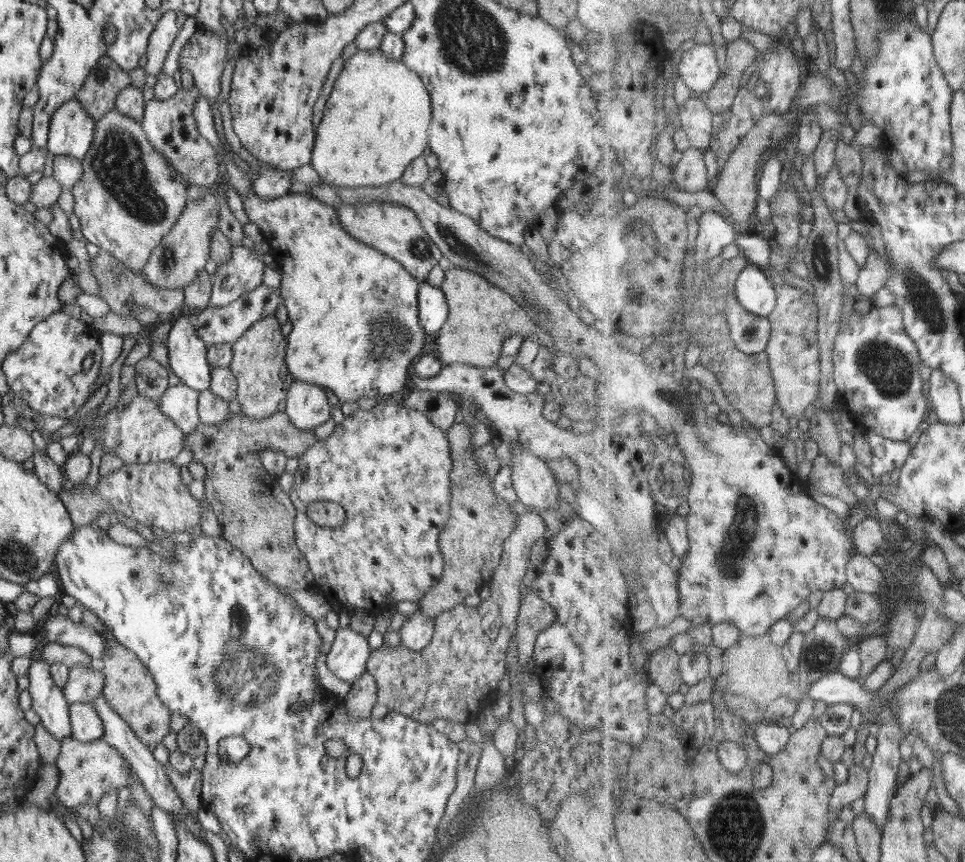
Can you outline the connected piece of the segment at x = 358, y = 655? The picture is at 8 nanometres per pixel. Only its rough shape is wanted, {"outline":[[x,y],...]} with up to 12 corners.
{"outline":[[339,627],[326,666],[351,685],[365,674],[368,638]]}

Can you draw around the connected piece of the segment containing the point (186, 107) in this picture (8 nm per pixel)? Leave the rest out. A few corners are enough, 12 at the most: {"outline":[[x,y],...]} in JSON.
{"outline":[[200,90],[148,100],[140,123],[184,184],[221,181],[214,147],[196,128]]}

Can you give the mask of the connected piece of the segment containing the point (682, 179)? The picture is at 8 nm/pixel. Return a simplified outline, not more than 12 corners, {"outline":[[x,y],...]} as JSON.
{"outline":[[692,147],[675,167],[681,190],[707,189],[706,149]]}

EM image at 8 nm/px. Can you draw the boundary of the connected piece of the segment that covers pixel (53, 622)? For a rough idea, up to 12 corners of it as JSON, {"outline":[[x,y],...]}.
{"outline":[[47,612],[49,643],[74,645],[97,663],[106,637],[92,627]]}

